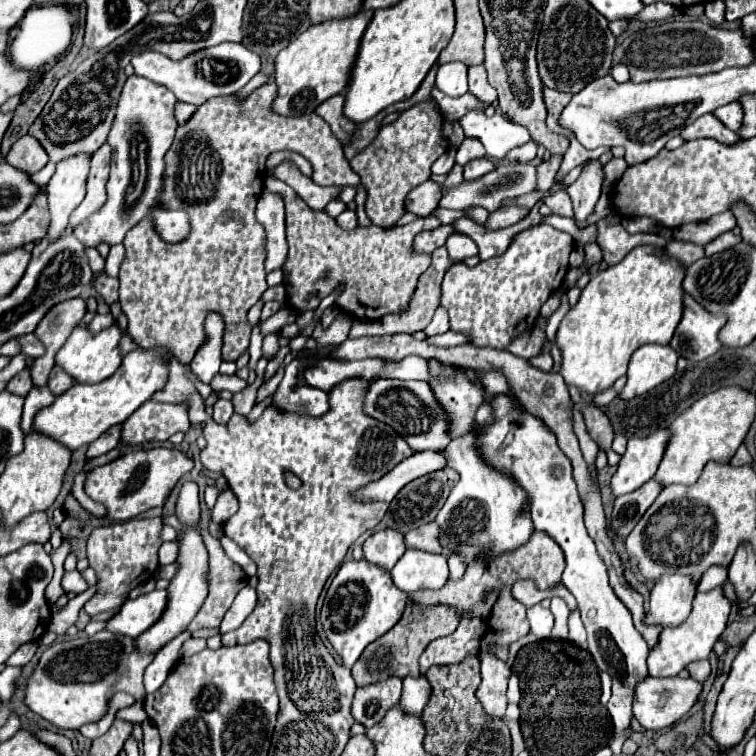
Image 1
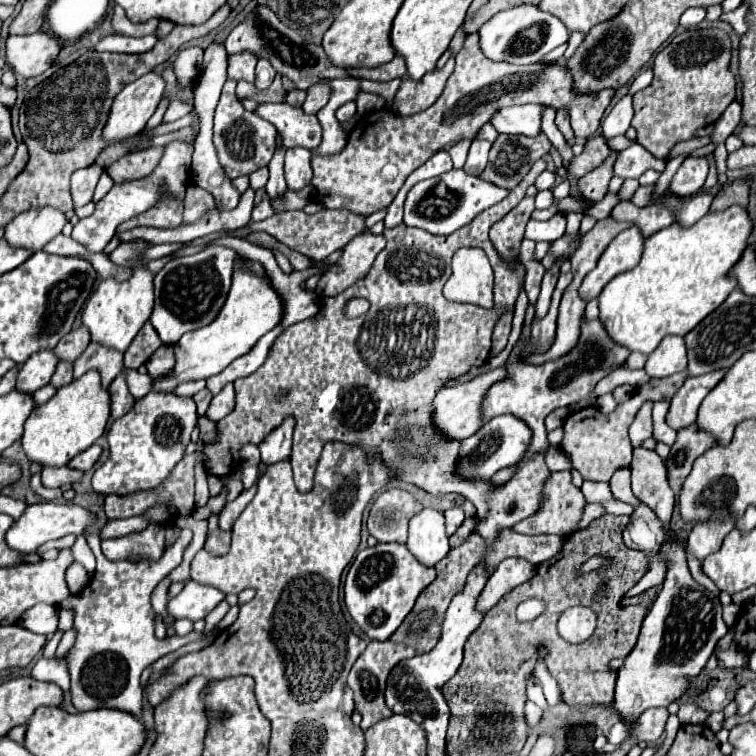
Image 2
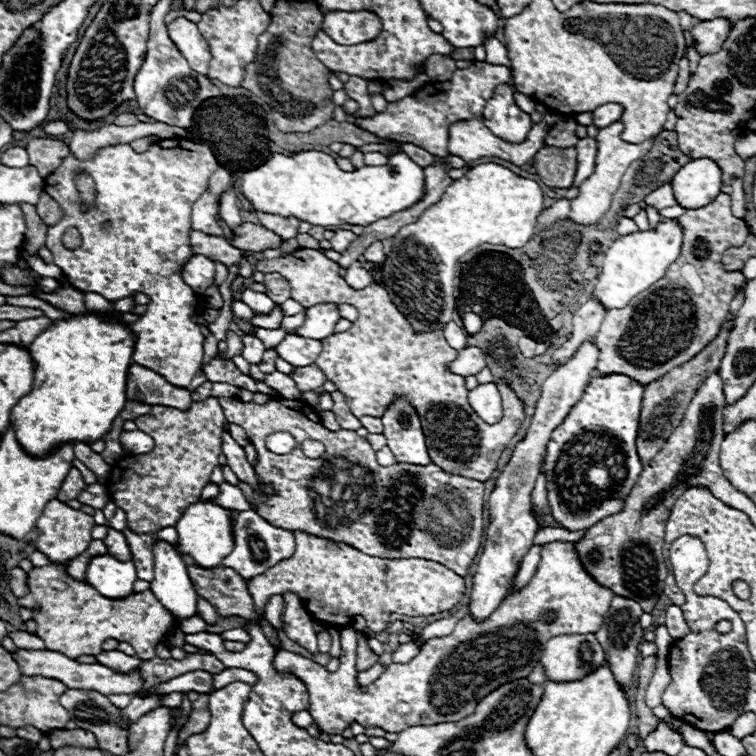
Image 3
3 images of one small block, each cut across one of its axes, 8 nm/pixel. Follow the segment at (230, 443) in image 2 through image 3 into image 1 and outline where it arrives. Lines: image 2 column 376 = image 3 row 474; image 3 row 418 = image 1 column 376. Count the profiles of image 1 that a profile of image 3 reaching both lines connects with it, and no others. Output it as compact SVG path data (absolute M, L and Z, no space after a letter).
M266 176L264 188L280 192L286 202L288 260L284 264L284 274L288 276L288 282L284 288L288 308L296 310L296 314L316 310L316 304L320 304L320 300L332 294L338 286L342 286L342 292L336 298L336 306L354 318L380 320L386 314L400 314L408 308L418 278L432 262L430 254L414 252L414 236L442 226L434 212L398 228L384 230L380 226L358 226L354 230L342 230L324 210L310 210L306 202L288 188L288 184Z

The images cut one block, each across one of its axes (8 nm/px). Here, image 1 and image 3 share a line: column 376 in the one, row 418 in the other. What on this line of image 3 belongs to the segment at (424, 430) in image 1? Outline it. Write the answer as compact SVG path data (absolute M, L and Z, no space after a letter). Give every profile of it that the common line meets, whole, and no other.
M396 398L386 408L384 416L380 416L380 420L384 424L382 434L386 436L386 444L398 462L418 466L426 466L430 462L420 416L408 398Z

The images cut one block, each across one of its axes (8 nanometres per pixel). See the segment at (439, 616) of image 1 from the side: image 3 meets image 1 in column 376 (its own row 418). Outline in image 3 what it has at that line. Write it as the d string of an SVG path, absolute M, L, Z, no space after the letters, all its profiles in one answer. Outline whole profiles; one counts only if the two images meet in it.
M724 322L720 336L712 344L708 344L708 348L704 348L704 352L696 354L690 362L686 362L678 368L672 368L668 374L664 374L662 378L658 378L650 386L646 386L644 396L642 396L642 410L640 410L640 436L636 438L636 450L640 452L642 462L650 462L654 458L654 454L658 450L662 450L664 440L674 430L674 424L680 424L680 420L688 408L688 402L692 400L692 396L696 392L698 382L704 380L704 376L708 376L710 372L718 370L720 360L726 350L726 338L728 338L730 328L732 328L732 322Z

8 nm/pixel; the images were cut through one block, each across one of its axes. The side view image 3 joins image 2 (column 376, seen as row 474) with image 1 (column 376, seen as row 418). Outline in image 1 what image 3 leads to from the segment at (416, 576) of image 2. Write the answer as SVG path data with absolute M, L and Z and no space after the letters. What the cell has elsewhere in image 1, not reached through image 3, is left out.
M346 560L338 574L334 576L328 594L322 606L322 626L332 642L336 654L342 658L344 666L352 668L352 664L360 658L362 650L386 634L400 620L404 606L408 602L408 594L400 592L390 578L390 572L380 570L380 566L368 560Z

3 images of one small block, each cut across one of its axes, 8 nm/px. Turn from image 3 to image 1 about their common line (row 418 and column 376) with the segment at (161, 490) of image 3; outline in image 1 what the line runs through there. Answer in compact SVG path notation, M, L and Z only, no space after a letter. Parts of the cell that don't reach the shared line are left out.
M420 102L404 110L394 124L384 126L372 144L350 160L352 170L362 178L362 186L366 188L366 214L372 224L390 228L400 220L406 194L428 180L434 160L450 148L448 138L442 134L442 124L442 114L438 112L436 102Z

